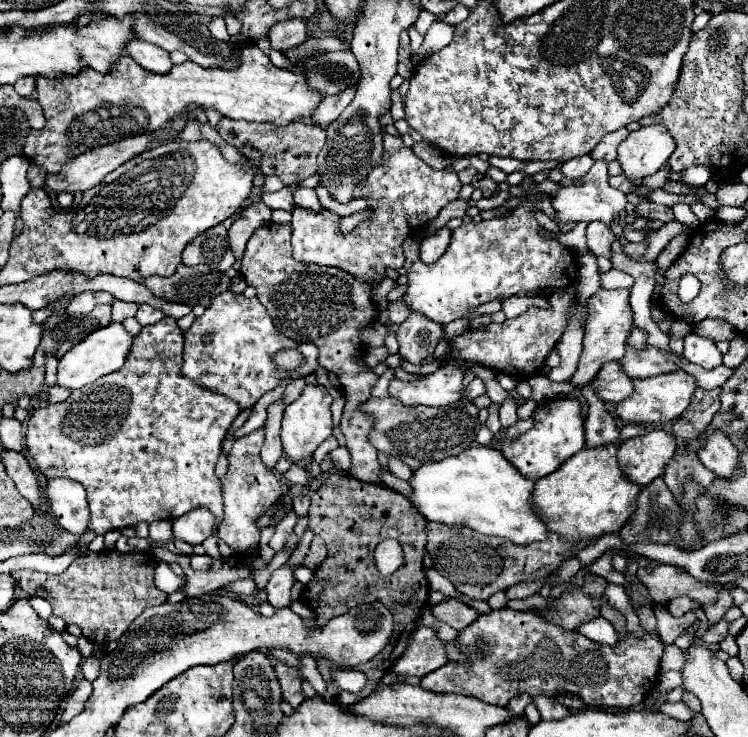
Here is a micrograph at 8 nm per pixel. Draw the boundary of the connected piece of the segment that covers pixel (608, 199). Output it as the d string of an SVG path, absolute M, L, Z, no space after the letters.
M598 160L590 172L580 178L576 184L562 188L554 198L552 198L552 208L558 214L558 220L562 222L594 222L600 220L606 226L610 226L614 220L618 220L624 212L626 212L626 194L620 190L614 190L608 184L608 170L606 170L606 162Z

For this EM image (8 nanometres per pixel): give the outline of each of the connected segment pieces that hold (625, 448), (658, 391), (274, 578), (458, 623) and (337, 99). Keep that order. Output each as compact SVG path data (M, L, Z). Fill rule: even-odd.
M652 430L644 436L624 440L620 444L618 462L628 480L646 486L664 474L676 448L678 438L672 432Z
M670 372L644 380L634 380L634 386L636 386L634 396L622 400L616 406L616 414L628 424L670 424L678 420L682 412L690 406L690 400L698 388L696 380L686 372Z
M282 564L278 570L272 572L268 584L266 584L266 592L268 592L268 602L274 608L284 608L290 606L290 588L296 582L294 572L298 566L290 566L290 564Z
M446 598L444 602L432 606L432 612L436 618L440 618L442 622L446 622L448 626L452 626L458 632L462 632L466 626L470 626L480 616L480 612L476 608L472 608L470 604L464 604L456 598Z
M348 88L348 90L340 92L340 94L336 94L336 96L326 96L318 104L318 108L310 114L310 122L318 124L318 126L334 122L342 114L342 110L346 108L346 104L350 104L352 98L354 98L354 88Z

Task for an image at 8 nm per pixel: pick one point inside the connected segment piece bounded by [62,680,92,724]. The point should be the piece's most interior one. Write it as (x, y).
(77, 700)

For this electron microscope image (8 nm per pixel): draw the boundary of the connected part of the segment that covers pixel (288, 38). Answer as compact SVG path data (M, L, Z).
M290 18L286 22L274 24L268 34L272 48L280 50L280 52L284 52L296 44L302 44L306 38L308 38L306 20L298 20L298 18Z

